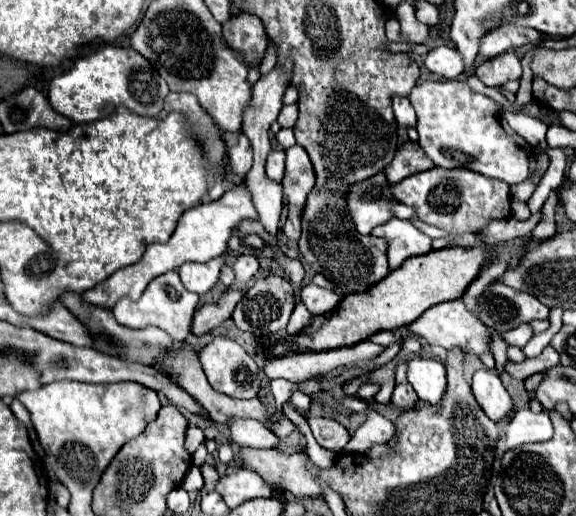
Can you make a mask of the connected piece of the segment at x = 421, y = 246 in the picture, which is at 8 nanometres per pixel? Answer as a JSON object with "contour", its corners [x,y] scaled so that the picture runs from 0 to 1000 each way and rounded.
{"contour":[[[679,424],[644,448],[651,459],[672,463],[672,498],[675,517],[689,521],[703,502],[717,494],[738,494],[748,479],[748,459],[731,452],[714,428]]]}

